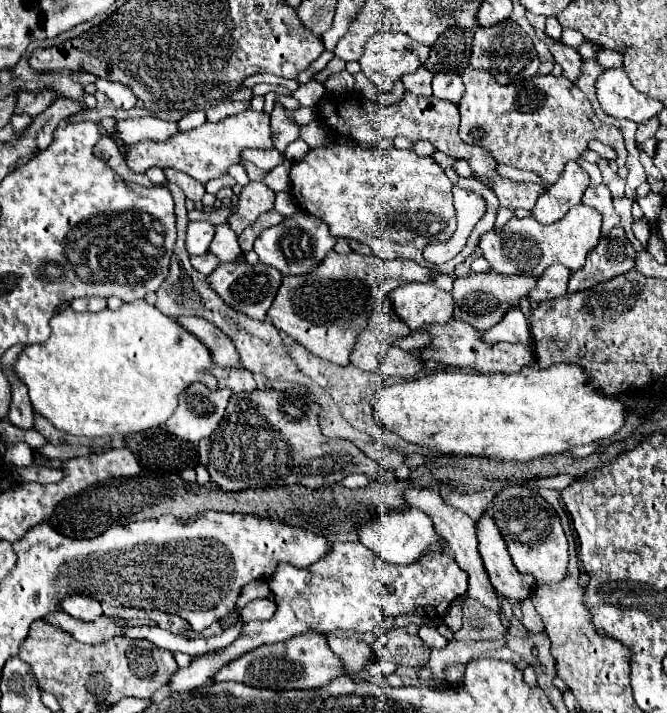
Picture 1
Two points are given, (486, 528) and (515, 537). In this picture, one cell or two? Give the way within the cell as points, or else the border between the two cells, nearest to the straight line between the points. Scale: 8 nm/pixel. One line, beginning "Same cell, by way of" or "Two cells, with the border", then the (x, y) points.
Two cells, with the border (490, 512), (490, 515), (495, 519), (497, 528), (501, 531), (501, 536), (503, 536), (507, 543), (507, 550), (515, 565)

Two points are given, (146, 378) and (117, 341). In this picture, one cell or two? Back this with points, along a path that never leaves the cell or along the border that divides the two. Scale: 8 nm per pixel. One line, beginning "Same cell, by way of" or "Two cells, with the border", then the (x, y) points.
Same cell, by way of (142, 379), (125, 362)

